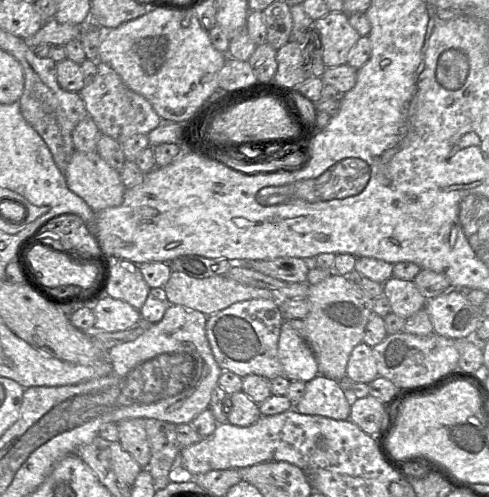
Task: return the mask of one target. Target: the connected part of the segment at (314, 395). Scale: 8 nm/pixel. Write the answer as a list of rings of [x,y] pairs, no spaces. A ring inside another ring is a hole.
[[[323,375],[305,383],[302,398],[294,409],[302,415],[315,415],[345,421],[350,418],[352,400],[347,393],[347,383],[337,382]]]

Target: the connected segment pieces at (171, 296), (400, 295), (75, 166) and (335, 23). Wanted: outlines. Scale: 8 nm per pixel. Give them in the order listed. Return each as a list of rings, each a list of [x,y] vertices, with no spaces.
[[[172,271],[163,288],[170,304],[198,310],[205,315],[215,314],[236,302],[259,298],[274,299],[274,294],[268,289],[247,286],[222,275],[197,279],[182,272]]]
[[[389,278],[383,283],[383,295],[389,300],[392,312],[404,319],[424,308],[427,299],[419,292],[413,280]]]
[[[74,151],[64,176],[68,188],[81,197],[94,212],[108,207],[119,206],[126,190],[120,174],[112,168],[97,152]]]
[[[330,12],[314,21],[320,35],[326,69],[348,64],[350,53],[360,38],[349,23],[349,16],[344,12]]]

